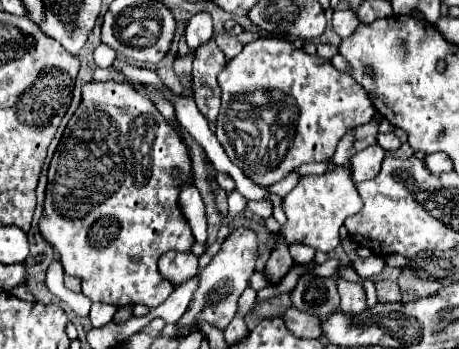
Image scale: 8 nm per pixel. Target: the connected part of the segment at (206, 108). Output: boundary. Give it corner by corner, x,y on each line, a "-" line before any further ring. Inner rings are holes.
214,40
194,52
194,102
208,122
214,122
220,110
220,90
216,76
226,66
226,58

